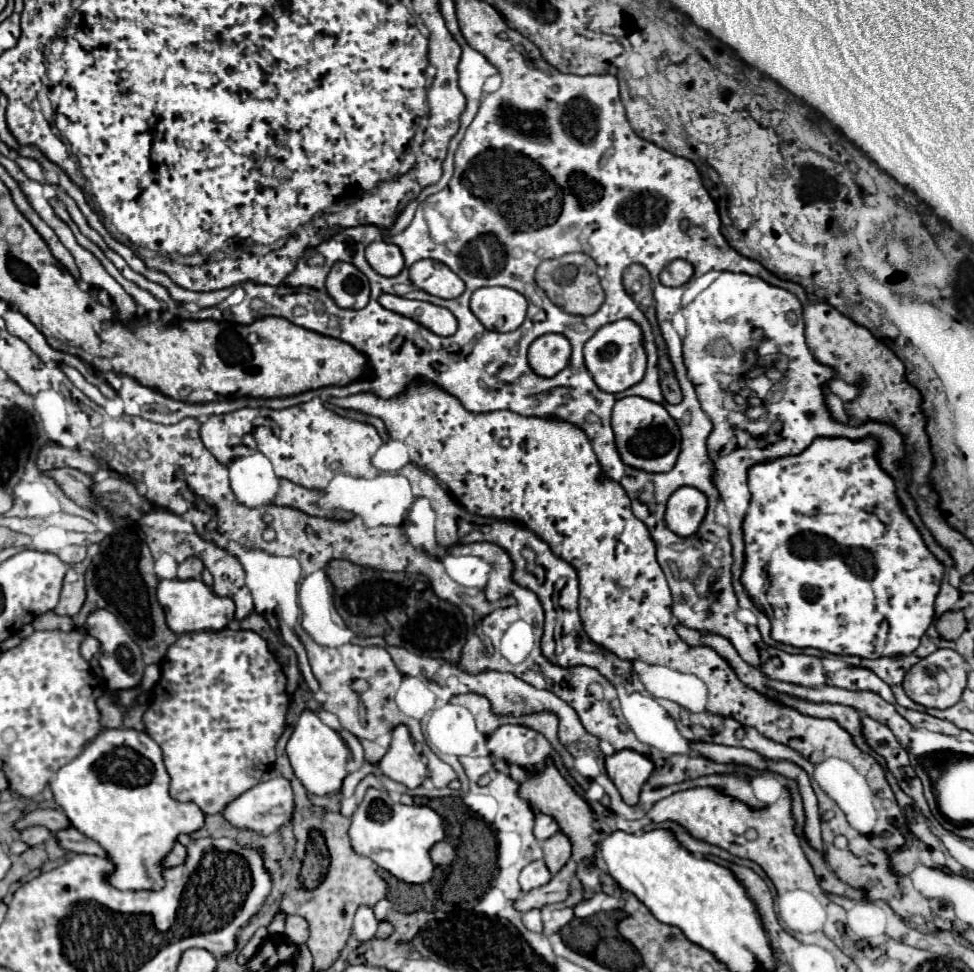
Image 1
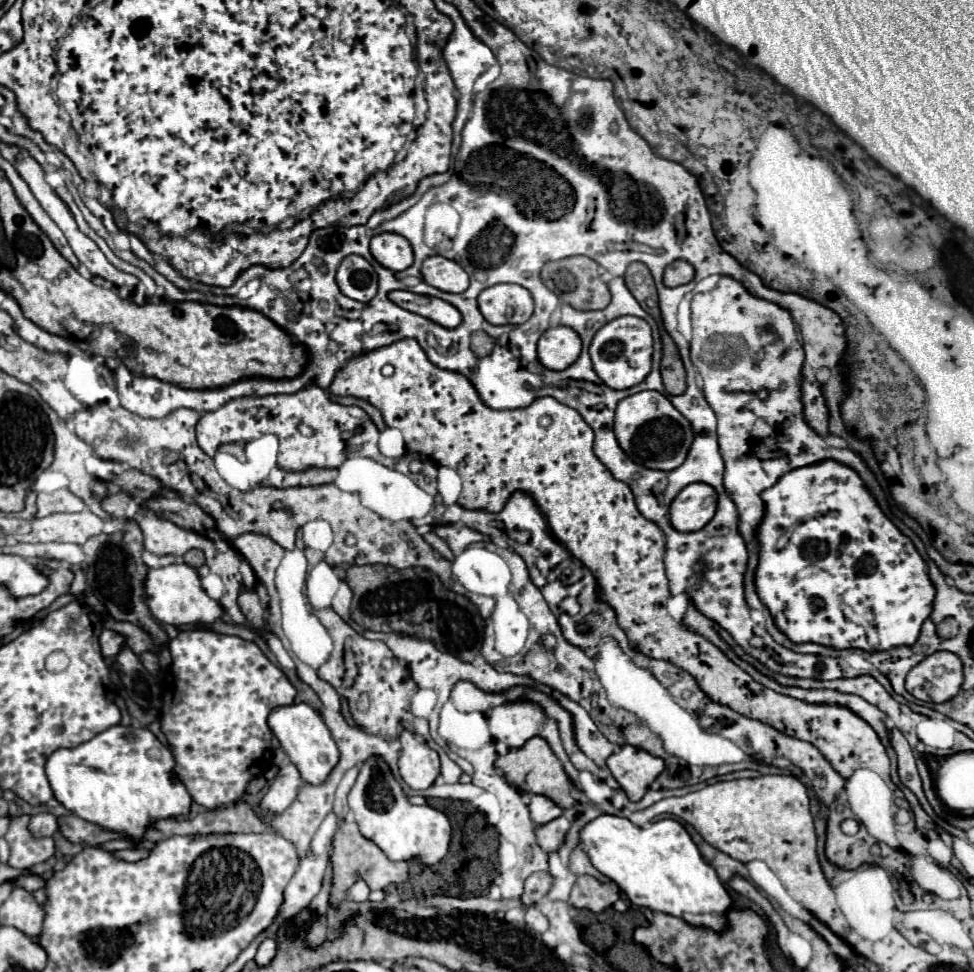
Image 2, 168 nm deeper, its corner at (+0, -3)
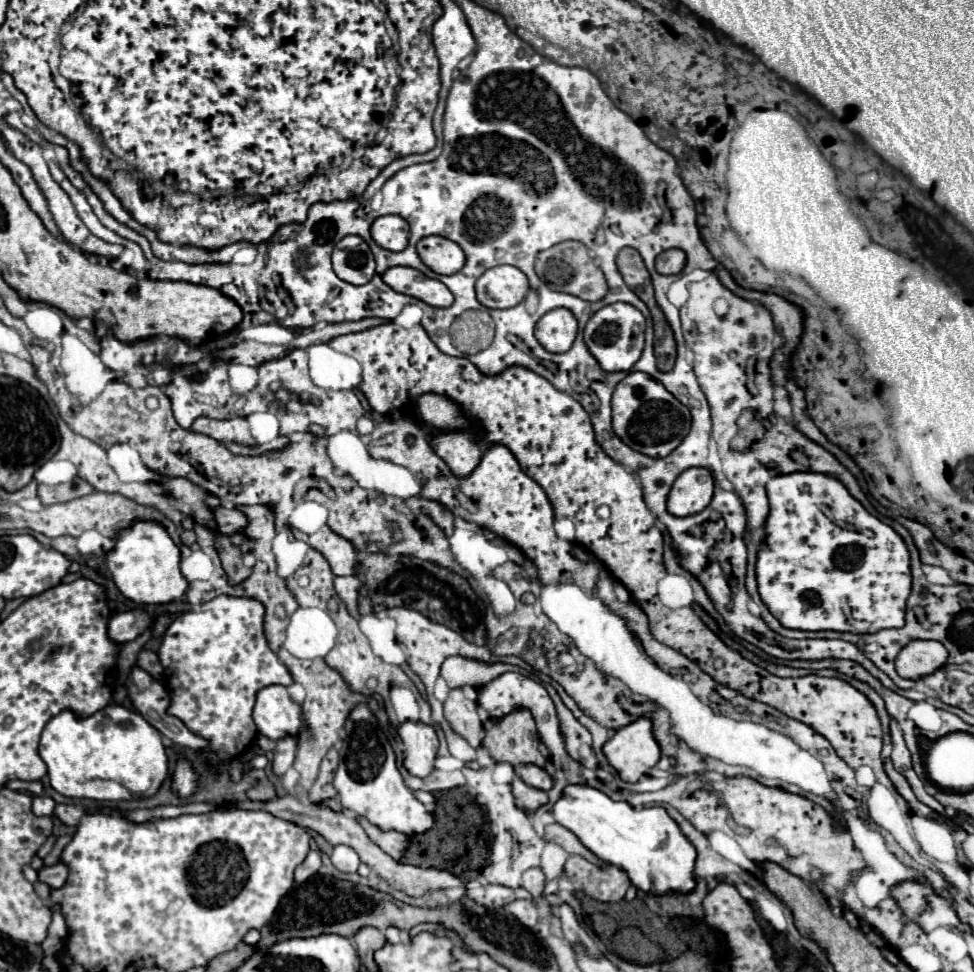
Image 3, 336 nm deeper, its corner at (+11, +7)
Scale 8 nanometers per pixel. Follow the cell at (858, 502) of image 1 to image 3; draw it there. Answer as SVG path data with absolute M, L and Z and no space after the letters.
M822 473L778 475L766 485L770 515L766 539L760 545L756 579L758 591L770 613L788 629L802 631L850 631L860 633L860 623L868 623L866 633L904 625L906 599L910 595L910 554L902 537L876 517L872 517L834 477Z

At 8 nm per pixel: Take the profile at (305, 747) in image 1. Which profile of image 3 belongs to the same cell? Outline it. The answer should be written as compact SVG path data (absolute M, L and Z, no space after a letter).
M268 685L256 693L254 723L262 735L278 741L286 735L298 735L304 729L302 709L294 703L284 685Z

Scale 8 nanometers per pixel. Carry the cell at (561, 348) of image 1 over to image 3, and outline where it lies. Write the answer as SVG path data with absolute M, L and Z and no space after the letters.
M558 307L542 315L536 323L536 339L550 353L564 353L572 347L578 333L578 321L566 307Z

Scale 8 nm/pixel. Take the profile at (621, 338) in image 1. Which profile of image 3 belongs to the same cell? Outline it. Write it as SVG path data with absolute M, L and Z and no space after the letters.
M612 303L594 313L586 323L584 341L604 371L630 371L644 349L644 315L628 303Z

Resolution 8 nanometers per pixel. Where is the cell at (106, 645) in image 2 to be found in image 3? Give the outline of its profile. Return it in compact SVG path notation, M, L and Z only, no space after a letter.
M130 609L114 613L108 623L108 635L116 643L128 643L140 637L152 623L152 617L142 609Z

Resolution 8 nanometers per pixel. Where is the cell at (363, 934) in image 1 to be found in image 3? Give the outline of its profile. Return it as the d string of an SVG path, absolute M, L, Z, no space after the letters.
M336 845L334 851L332 851L332 863L336 869L340 871L348 871L348 873L354 873L360 865L360 859L358 859L358 853L348 847L348 845Z

